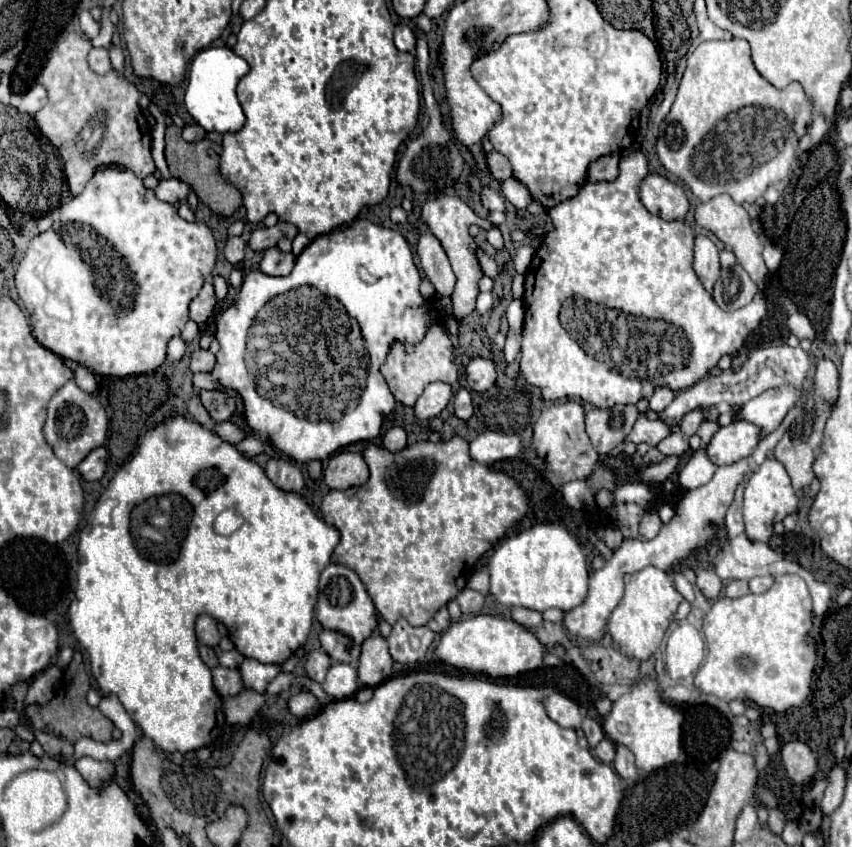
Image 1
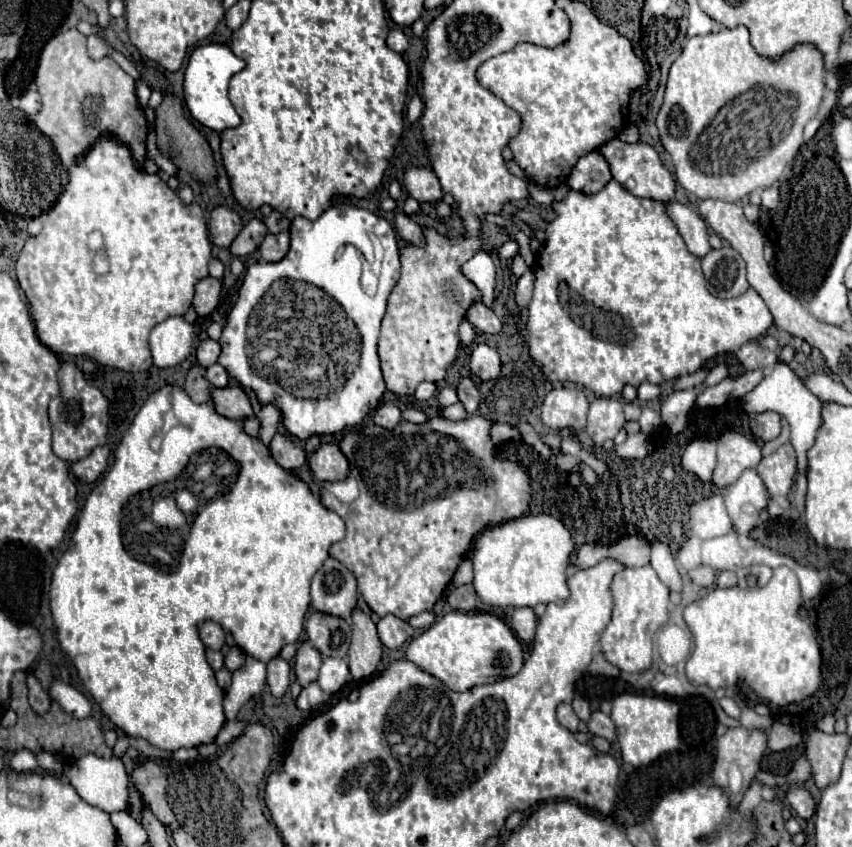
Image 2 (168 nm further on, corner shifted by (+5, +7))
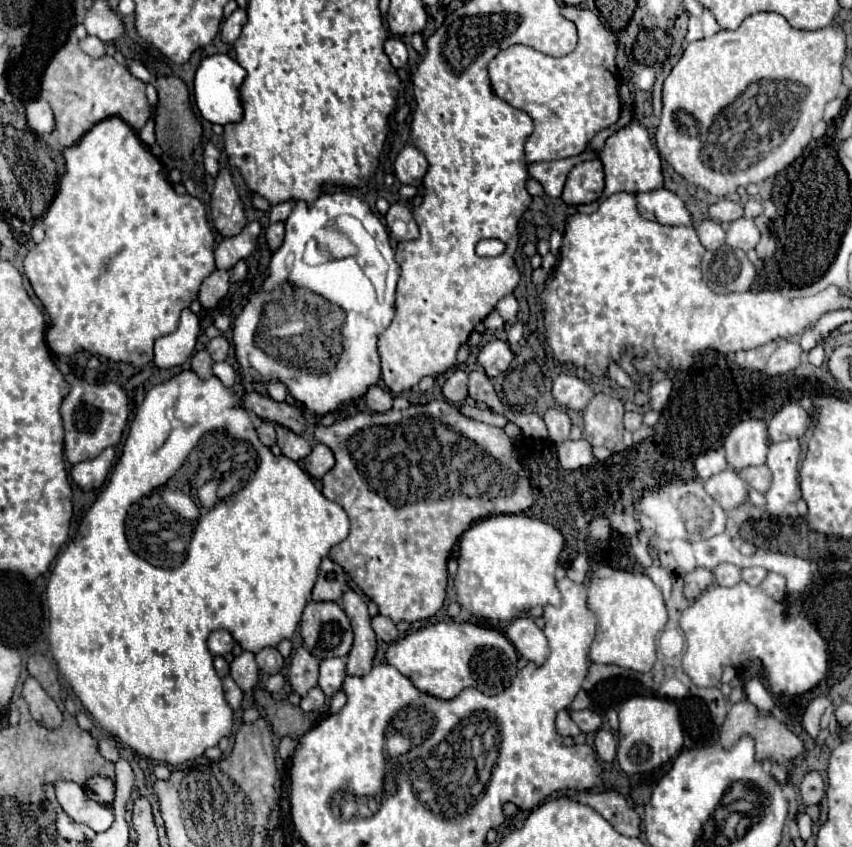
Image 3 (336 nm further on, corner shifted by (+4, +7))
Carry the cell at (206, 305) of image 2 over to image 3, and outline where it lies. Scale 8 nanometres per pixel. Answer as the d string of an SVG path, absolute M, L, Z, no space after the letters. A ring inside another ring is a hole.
M215 270L211 276L207 276L199 290L199 302L205 310L213 308L229 290L229 274L225 270Z

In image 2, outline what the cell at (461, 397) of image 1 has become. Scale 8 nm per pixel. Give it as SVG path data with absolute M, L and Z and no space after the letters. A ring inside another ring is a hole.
M462 378L458 382L458 398L464 404L468 414L474 414L478 410L480 404L480 392L478 392L478 384L472 378Z

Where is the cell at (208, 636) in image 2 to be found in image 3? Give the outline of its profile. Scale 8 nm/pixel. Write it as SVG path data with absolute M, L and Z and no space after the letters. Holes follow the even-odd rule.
M215 630L209 634L209 640L207 640L207 646L211 650L213 656L225 656L233 650L233 636L227 632L227 630Z

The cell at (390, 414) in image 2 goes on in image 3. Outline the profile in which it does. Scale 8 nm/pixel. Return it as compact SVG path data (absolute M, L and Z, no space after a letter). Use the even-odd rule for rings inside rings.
M379 386L369 388L367 394L365 394L365 400L367 400L369 408L371 408L373 412L377 412L377 414L385 414L385 412L389 412L389 410L393 408L393 398L391 398L391 394L387 394L385 390L381 390Z

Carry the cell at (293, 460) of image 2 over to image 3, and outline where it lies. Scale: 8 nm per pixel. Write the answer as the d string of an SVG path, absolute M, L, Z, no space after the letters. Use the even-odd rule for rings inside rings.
M277 426L277 444L279 444L283 456L287 456L295 462L301 462L305 456L311 454L311 444L303 436L299 436L283 426Z

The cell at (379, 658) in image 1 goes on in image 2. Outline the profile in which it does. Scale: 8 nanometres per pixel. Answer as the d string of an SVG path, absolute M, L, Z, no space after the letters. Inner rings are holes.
M354 608L352 612L352 644L348 652L350 674L354 680L368 678L376 672L376 666L382 658L382 644L376 632L376 624L370 614Z

